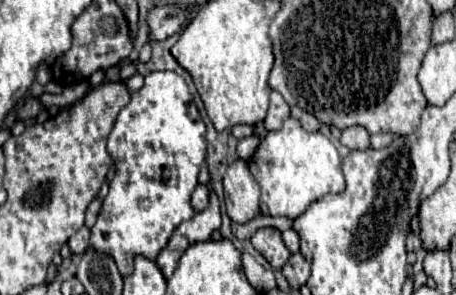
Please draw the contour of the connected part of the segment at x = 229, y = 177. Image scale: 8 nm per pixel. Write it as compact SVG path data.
M237 159L223 175L227 215L233 223L247 223L259 215L259 183L249 171L247 161Z

